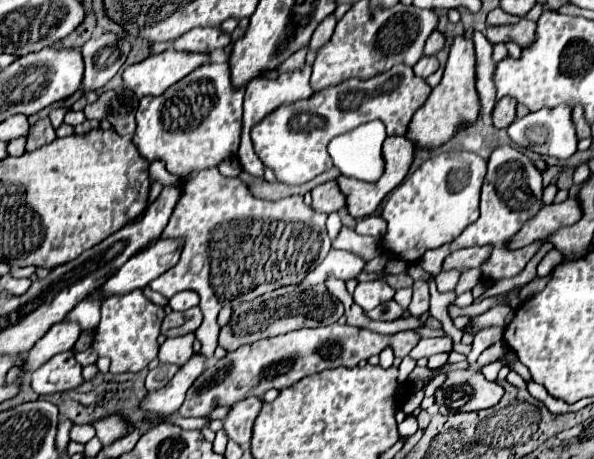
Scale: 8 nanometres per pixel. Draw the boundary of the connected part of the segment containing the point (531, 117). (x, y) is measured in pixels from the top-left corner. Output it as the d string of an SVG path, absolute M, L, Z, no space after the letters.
M557 106L553 110L543 108L537 112L529 112L523 118L515 118L513 124L509 124L507 134L515 144L519 144L523 148L529 148L543 156L555 156L559 160L573 156L577 150L577 138L575 138L575 128L571 122L571 110L567 106Z

